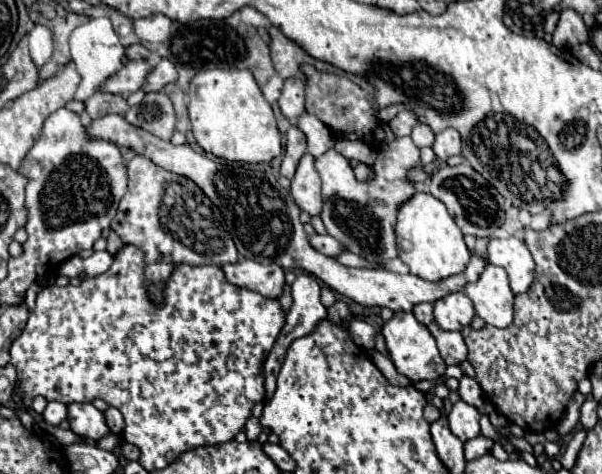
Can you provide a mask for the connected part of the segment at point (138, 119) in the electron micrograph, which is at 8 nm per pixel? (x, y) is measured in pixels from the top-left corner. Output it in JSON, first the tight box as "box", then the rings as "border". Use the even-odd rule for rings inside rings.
{"box":[125,91,175,141],"border":[[[163,91],[145,93],[143,101],[139,105],[133,105],[125,113],[125,121],[165,141],[169,141],[175,131],[173,105],[171,105],[171,99]]]}

